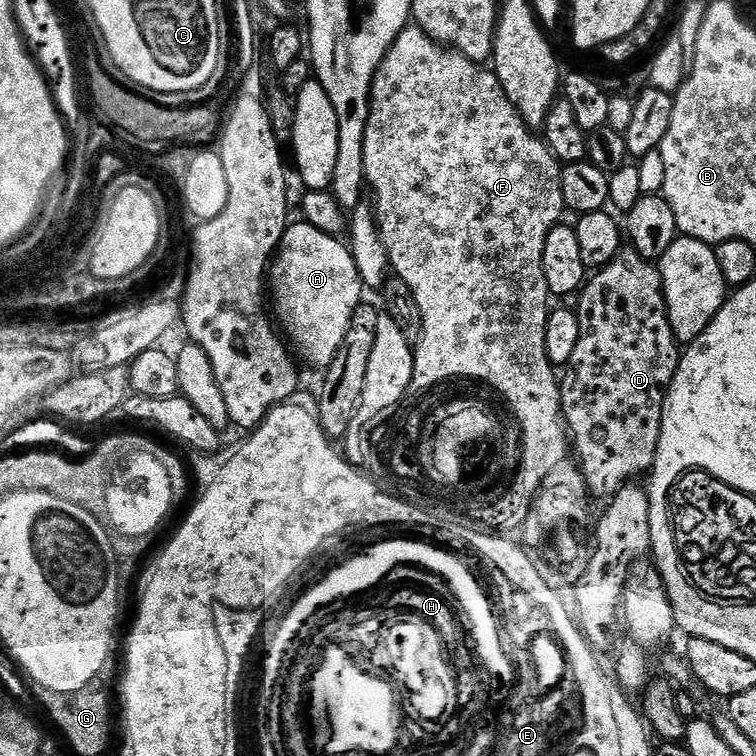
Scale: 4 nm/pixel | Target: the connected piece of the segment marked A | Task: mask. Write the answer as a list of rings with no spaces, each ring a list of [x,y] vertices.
[[[303,220],[285,228],[273,257],[268,276],[270,304],[276,307],[275,319],[284,327],[283,335],[297,353],[301,352],[317,370],[328,367],[346,338],[354,310],[362,303],[366,285],[353,260],[351,249],[339,237],[330,236]]]

